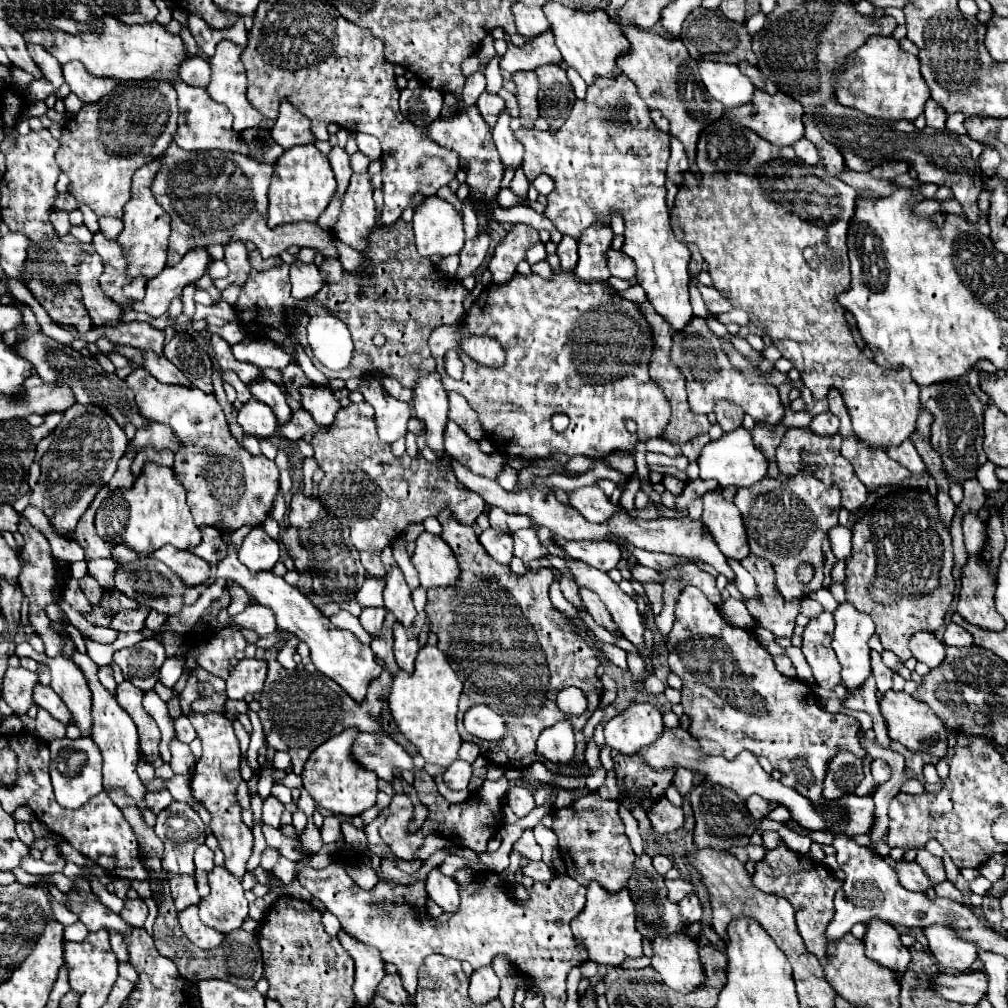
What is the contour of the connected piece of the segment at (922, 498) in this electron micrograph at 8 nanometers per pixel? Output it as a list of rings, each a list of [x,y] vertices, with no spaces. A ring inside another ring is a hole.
[[[897,489],[893,495],[879,499],[853,527],[853,555],[847,559],[845,581],[847,601],[857,611],[871,615],[877,625],[877,635],[883,641],[883,649],[895,653],[903,663],[909,659],[909,639],[913,633],[937,631],[943,627],[955,593],[955,579],[951,575],[951,535],[945,531],[935,507],[935,499],[927,491]]]

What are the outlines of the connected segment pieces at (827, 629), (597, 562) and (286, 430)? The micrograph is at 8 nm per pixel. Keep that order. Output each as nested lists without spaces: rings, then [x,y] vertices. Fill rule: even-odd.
[[[823,611],[819,617],[813,617],[803,633],[803,655],[813,671],[813,679],[819,687],[831,691],[841,679],[841,669],[833,655],[833,615]]]
[[[557,539],[557,543],[561,543],[561,549],[565,549],[569,557],[581,559],[583,563],[589,563],[591,567],[595,567],[599,571],[611,571],[621,561],[621,545],[617,545],[613,541],[565,543],[565,539]]]
[[[303,409],[297,411],[297,413],[293,413],[291,421],[285,423],[285,425],[281,425],[279,429],[281,429],[281,433],[283,433],[287,439],[291,439],[291,441],[303,439],[305,435],[315,435],[315,433],[325,431],[325,427],[317,425]]]

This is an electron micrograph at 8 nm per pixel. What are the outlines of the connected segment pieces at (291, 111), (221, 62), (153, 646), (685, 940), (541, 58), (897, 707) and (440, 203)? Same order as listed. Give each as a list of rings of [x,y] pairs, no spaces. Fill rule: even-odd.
[[[289,101],[281,103],[279,117],[275,121],[275,127],[271,129],[271,135],[285,149],[315,143],[315,135],[311,133],[311,121],[303,113],[299,113]]]
[[[221,41],[217,44],[217,51],[215,55],[209,59],[211,63],[211,83],[209,83],[209,89],[207,93],[211,95],[211,99],[227,105],[227,109],[233,113],[235,121],[233,121],[233,131],[235,133],[241,133],[243,129],[249,129],[249,127],[259,127],[263,115],[259,111],[255,111],[253,107],[249,107],[249,101],[245,97],[245,91],[247,91],[247,77],[245,77],[245,67],[241,62],[241,53],[243,47],[236,45],[232,41]]]
[[[145,639],[133,647],[115,651],[113,661],[119,665],[127,681],[141,691],[149,691],[157,683],[157,669],[165,661],[165,651],[159,641]]]
[[[659,935],[653,941],[651,967],[661,975],[663,983],[677,993],[691,993],[705,983],[699,945],[687,935]]]
[[[551,31],[535,37],[533,41],[527,41],[523,47],[509,45],[507,53],[501,59],[503,71],[531,71],[539,65],[559,65],[561,53],[555,45],[555,37]]]
[[[887,691],[881,697],[881,715],[887,723],[887,733],[893,741],[899,741],[901,745],[909,747],[911,751],[929,751],[933,757],[945,757],[947,755],[947,727],[945,723],[921,701],[915,701],[905,691]]]
[[[427,197],[413,217],[417,251],[423,257],[457,255],[463,249],[463,219],[455,207],[439,197]]]

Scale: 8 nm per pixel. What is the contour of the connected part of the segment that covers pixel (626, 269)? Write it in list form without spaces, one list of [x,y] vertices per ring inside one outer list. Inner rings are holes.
[[[611,249],[611,251],[607,253],[607,257],[609,257],[607,267],[609,267],[609,273],[611,273],[613,277],[633,281],[633,261],[631,261],[623,251]]]

